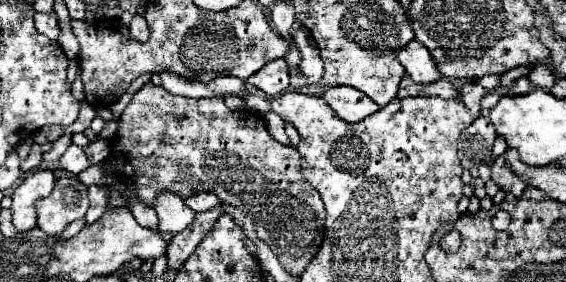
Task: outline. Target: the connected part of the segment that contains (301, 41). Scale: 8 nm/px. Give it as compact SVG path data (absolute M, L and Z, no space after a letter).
M300 27L292 39L302 57L300 71L306 75L308 81L320 81L322 79L322 59L320 59L320 51L316 49L316 43L312 41L312 35L304 27Z

